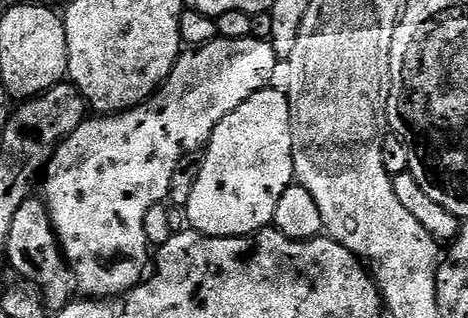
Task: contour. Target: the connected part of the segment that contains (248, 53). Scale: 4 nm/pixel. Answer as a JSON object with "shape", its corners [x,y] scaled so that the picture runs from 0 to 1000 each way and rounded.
{"shape":[[[541,113],[524,123],[462,123],[442,142],[402,151],[397,160],[385,164],[382,179],[374,192],[370,223],[361,233],[355,255],[340,270],[338,286],[329,299],[314,308],[312,318],[303,318],[299,330],[286,330],[284,340],[267,346],[265,355],[203,362],[192,374],[182,374],[169,390],[165,412],[150,418],[118,465],[118,478],[109,484],[109,509],[103,513],[96,553],[88,569],[88,594],[92,582],[88,619],[90,629],[100,635],[100,660],[109,679],[118,736],[126,745],[126,770],[135,783],[135,802],[143,811],[143,827],[152,836],[154,852],[160,855],[162,912],[179,937],[248,940],[246,934],[254,931],[254,937],[261,937],[299,896],[308,874],[316,868],[318,836],[327,821],[325,774],[316,770],[310,752],[310,673],[318,664],[318,651],[359,629],[361,575],[370,563],[370,538],[378,538],[378,513],[387,513],[391,494],[423,484],[440,459],[442,447],[449,443],[464,387],[472,387],[472,374],[481,374],[485,355],[506,349],[506,336],[515,336],[515,324],[524,324],[524,311],[532,311],[532,299],[573,277],[585,258],[579,252],[588,242],[588,214],[594,204],[600,204],[600,186],[588,167],[577,126],[560,129]]]}

